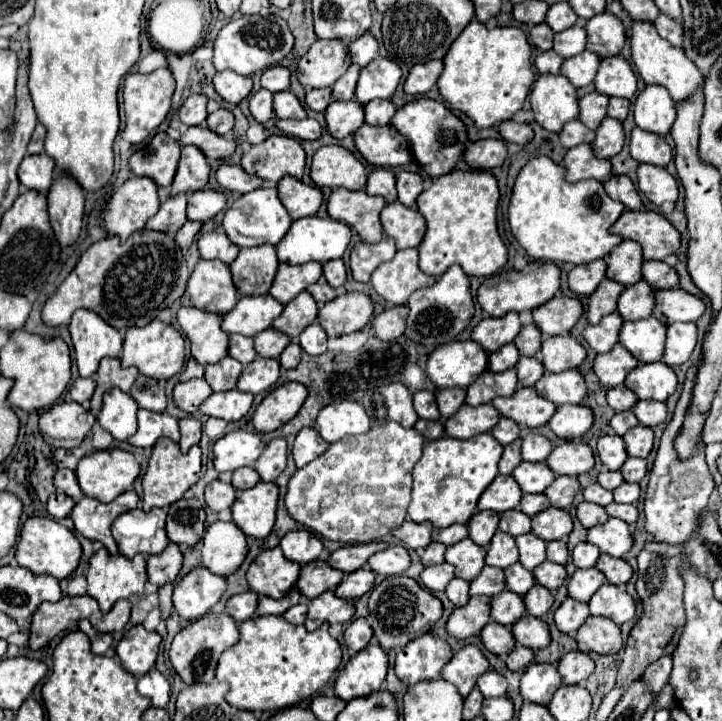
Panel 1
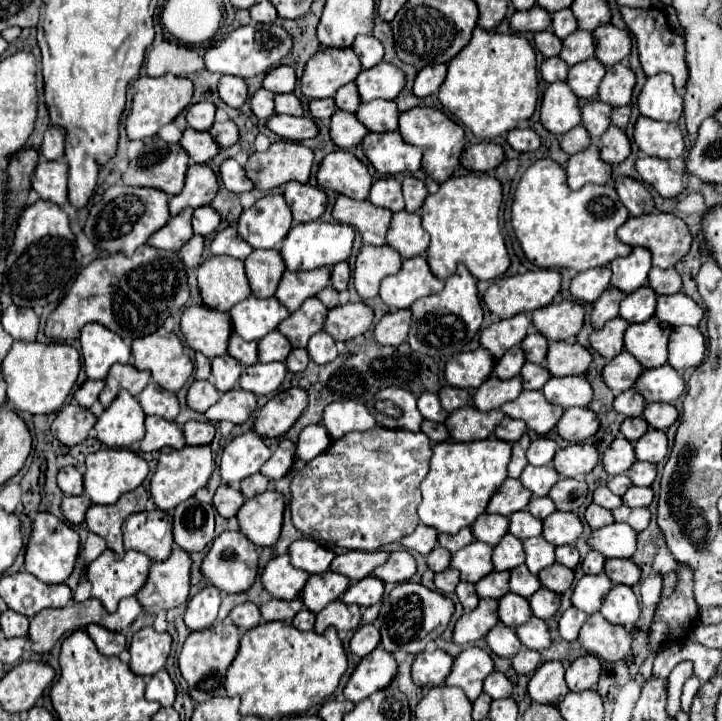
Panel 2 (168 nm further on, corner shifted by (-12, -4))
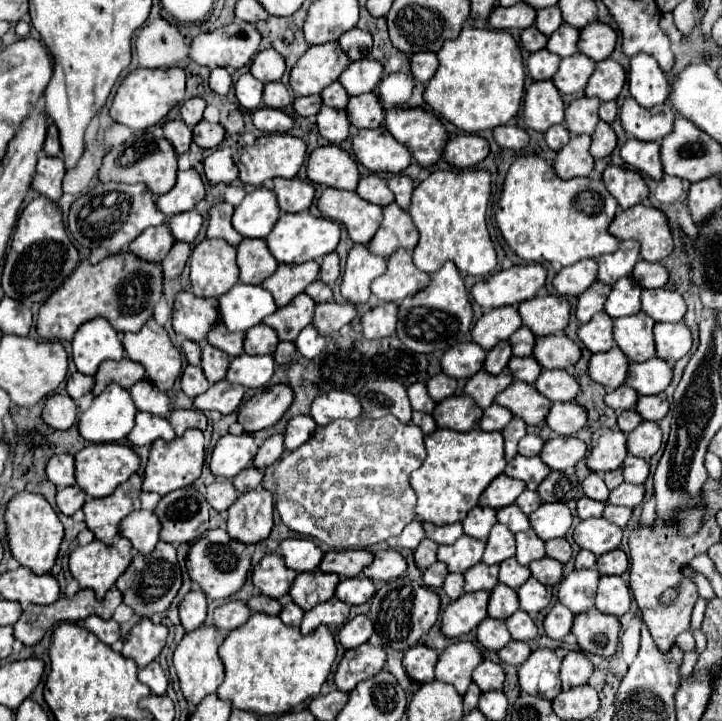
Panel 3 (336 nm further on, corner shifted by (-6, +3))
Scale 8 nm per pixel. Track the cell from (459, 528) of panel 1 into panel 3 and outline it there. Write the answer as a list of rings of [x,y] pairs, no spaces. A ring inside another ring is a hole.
[[[424,523],[424,531],[426,531],[426,537],[434,539],[438,545],[450,545],[464,533],[460,523],[450,523],[450,525],[440,525],[440,527],[432,523]]]

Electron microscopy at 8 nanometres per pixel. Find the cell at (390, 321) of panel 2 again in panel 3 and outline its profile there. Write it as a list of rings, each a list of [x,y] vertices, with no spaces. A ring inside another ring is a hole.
[[[380,303],[374,309],[370,309],[362,317],[362,333],[366,339],[380,339],[390,337],[396,333],[396,315],[398,305],[396,303]]]

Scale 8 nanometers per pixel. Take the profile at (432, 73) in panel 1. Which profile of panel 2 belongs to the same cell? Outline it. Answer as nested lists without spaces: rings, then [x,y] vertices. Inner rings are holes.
[[[446,64],[440,66],[426,66],[418,72],[416,80],[414,80],[414,94],[424,98],[430,94],[436,94],[438,88],[442,86],[446,78]]]

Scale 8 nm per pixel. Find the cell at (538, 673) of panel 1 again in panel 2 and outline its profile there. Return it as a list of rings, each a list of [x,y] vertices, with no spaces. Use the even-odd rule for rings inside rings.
[[[554,660],[540,664],[530,676],[528,694],[532,702],[538,704],[560,704],[564,700],[564,694],[568,694],[562,662]]]

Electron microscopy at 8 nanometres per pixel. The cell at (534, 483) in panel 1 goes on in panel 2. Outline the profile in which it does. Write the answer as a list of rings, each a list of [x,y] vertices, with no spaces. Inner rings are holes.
[[[526,466],[520,474],[520,482],[534,494],[534,496],[548,496],[550,488],[560,480],[552,466]]]

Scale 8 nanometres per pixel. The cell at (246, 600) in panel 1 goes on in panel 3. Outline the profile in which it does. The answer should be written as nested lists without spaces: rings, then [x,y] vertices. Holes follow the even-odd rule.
[[[228,601],[228,603],[220,605],[214,611],[214,625],[218,625],[218,629],[228,633],[228,631],[244,625],[250,615],[252,613],[250,613],[246,603],[242,603],[242,601]]]

